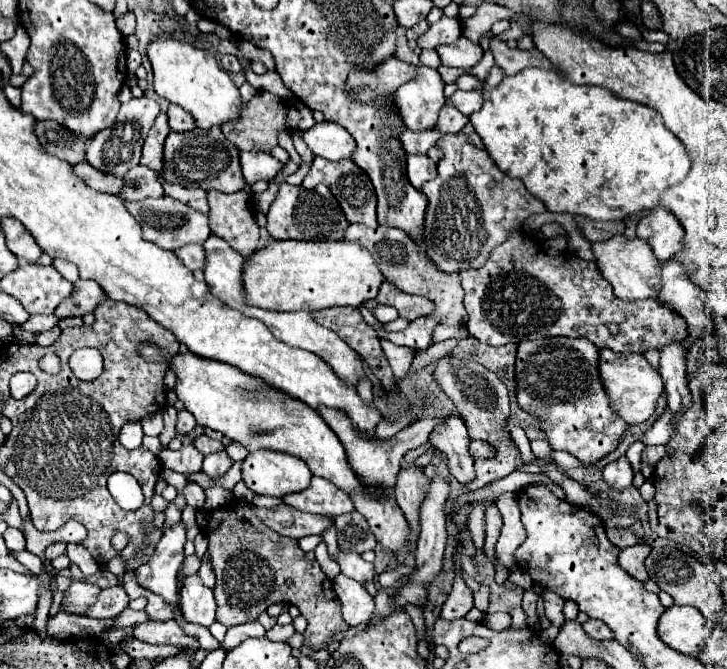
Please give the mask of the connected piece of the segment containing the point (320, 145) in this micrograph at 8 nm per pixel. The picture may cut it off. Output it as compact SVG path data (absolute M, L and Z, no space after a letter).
M333 122L315 124L313 128L303 132L303 140L313 150L315 156L321 156L327 160L351 158L357 148L353 136L345 132L343 126L337 126Z

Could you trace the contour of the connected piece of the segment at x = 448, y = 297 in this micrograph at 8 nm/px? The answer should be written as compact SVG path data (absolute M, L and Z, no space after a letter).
M349 224L345 230L345 240L361 240L365 248L373 254L377 260L381 272L385 272L385 278L399 288L405 294L419 294L429 300L433 300L435 310L431 316L437 316L443 324L465 324L465 308L463 308L463 288L459 282L457 274L443 274L433 266L433 262L413 244L413 240L401 232L399 228L389 228L389 226L379 226L379 228L369 228L365 224Z

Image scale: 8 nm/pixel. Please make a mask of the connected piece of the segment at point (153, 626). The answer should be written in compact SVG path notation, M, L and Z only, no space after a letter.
M175 619L139 623L135 626L133 636L149 644L179 644L179 646L195 646L195 640L189 638Z

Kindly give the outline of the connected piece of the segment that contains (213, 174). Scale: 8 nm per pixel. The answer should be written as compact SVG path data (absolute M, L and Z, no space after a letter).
M211 128L209 132L171 132L165 140L163 150L163 180L171 184L181 184L183 188L203 188L219 192L243 190L245 180L241 176L241 166L237 160L237 148L225 140L221 128Z

